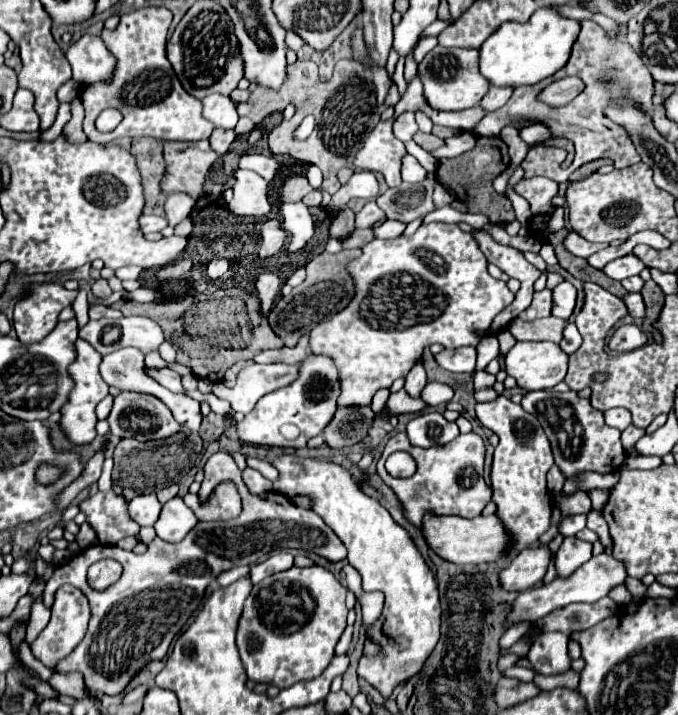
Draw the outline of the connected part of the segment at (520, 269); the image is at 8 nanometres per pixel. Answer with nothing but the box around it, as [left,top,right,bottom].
[473,231,541,333]

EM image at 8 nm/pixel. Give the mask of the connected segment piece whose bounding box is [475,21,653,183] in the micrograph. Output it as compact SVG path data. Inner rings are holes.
M581 21L581 33L579 33L579 39L573 45L571 59L567 61L567 65L563 69L559 69L555 73L555 77L551 77L551 79L547 77L537 85L517 87L513 91L513 97L507 101L507 105L493 111L493 113L487 113L487 117L475 127L475 133L481 133L485 137L493 137L493 135L499 135L499 131L505 125L529 117L529 119L537 119L539 123L547 125L553 131L555 137L567 137L575 143L575 159L567 169L561 167L561 163L567 157L565 149L553 149L553 147L545 147L545 145L531 147L525 161L523 161L523 171L525 171L523 179L531 179L531 177L541 175L541 177L553 179L555 183L565 183L575 169L579 169L581 165L585 165L589 161L601 159L601 157L613 159L615 167L623 169L623 167L639 163L641 157L637 155L627 131L621 129L619 125L615 125L613 121L607 121L607 117L603 115L603 109L607 107L607 101L611 101L611 97L619 97L619 95L637 101L637 105L645 113L653 113L653 105L651 105L653 77L651 77L651 73L647 71L641 57L631 49L629 43L625 43L621 39L615 39L615 37L609 37L605 33L605 29L599 27L593 21ZM569 75L577 75L585 83L585 91L581 91L573 101L569 101L563 107L551 107L551 105L537 99L539 93L549 83L559 81L559 79L569 77ZM585 119L593 119L593 125L591 125L591 121L585 121Z

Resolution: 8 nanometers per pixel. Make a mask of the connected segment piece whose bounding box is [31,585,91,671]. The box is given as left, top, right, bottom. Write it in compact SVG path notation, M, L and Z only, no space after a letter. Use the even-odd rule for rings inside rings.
M63 585L57 589L55 593L55 603L51 607L51 618L49 625L39 633L39 637L31 643L31 653L35 655L35 659L39 659L45 667L49 667L51 671L55 671L55 665L67 657L67 653L71 653L75 649L75 645L79 645L79 641L85 637L89 623L90 607L87 597L71 587L71 585Z

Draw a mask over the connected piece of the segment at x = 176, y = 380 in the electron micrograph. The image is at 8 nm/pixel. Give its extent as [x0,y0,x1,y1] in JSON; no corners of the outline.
[145,367,185,393]

